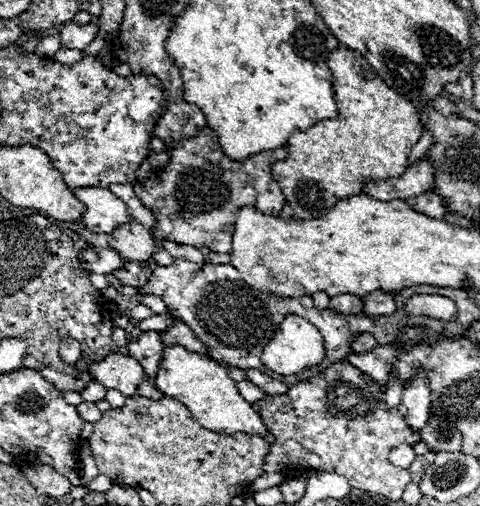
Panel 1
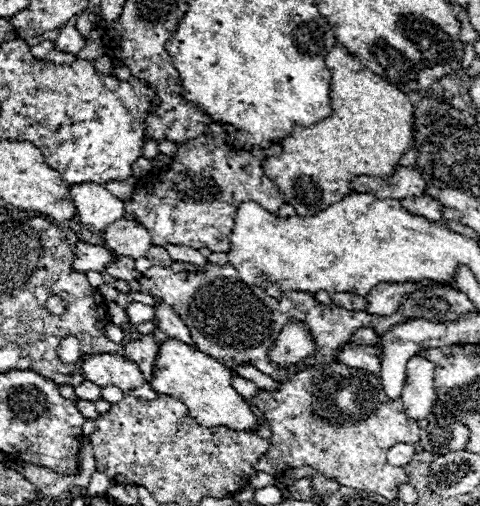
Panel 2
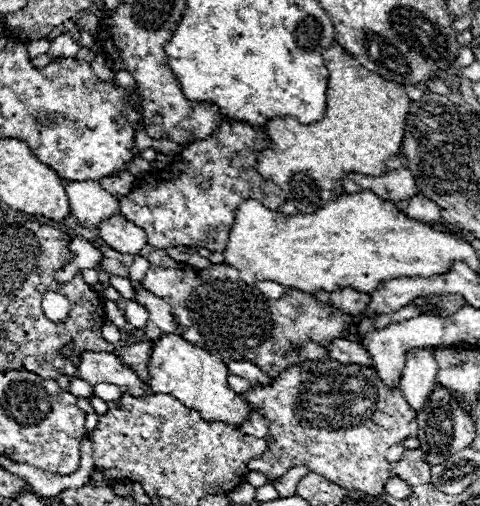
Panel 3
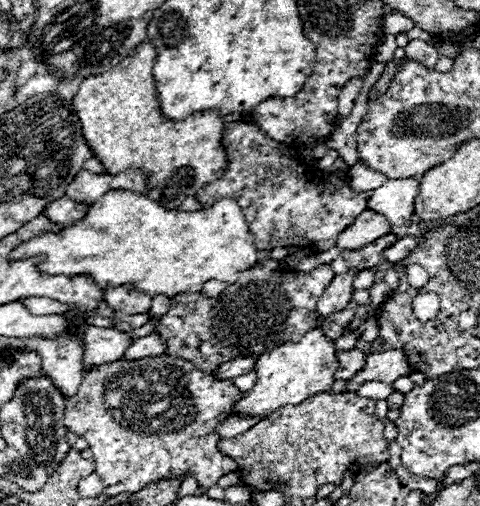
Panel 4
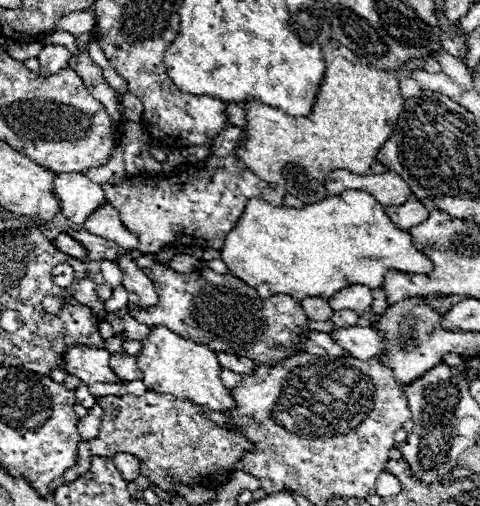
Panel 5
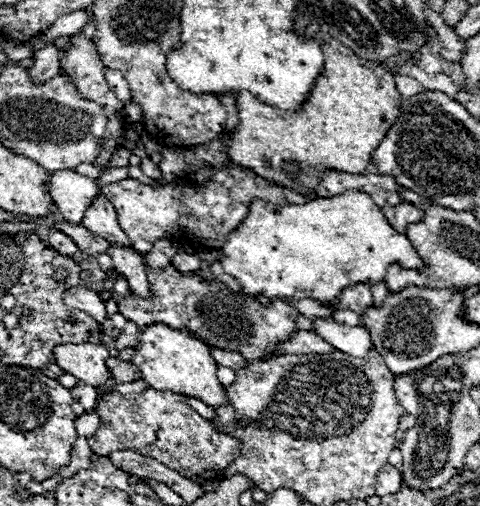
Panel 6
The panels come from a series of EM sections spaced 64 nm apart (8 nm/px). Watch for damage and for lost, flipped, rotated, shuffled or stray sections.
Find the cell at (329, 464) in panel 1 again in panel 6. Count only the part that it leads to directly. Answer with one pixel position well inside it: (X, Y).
(322, 426)

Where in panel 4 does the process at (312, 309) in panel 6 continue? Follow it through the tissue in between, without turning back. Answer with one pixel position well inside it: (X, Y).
(160, 303)

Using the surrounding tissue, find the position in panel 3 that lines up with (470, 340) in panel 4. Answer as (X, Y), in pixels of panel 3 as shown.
(9, 340)

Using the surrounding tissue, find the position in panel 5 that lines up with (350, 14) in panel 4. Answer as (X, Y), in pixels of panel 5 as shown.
(129, 14)

